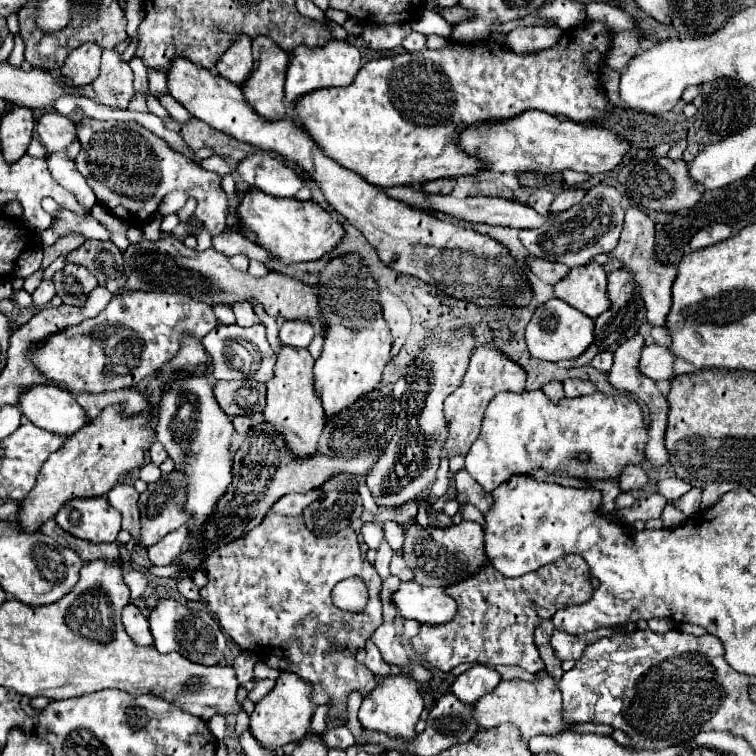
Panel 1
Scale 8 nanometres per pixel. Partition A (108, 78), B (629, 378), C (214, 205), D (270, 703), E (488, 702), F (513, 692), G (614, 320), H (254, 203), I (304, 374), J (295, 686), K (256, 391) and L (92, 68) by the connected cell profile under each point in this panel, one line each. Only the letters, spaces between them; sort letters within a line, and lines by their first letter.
A
B
C
D J
E F
G
H
I
K
L

